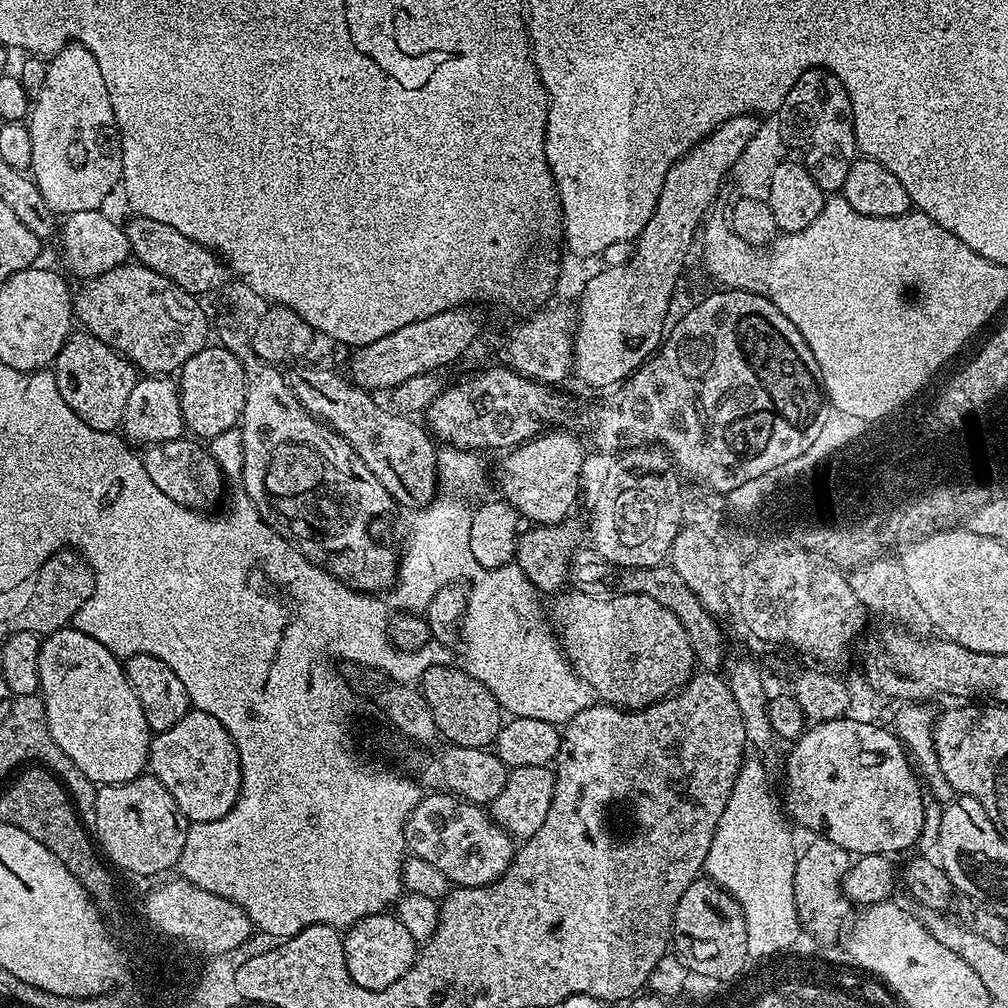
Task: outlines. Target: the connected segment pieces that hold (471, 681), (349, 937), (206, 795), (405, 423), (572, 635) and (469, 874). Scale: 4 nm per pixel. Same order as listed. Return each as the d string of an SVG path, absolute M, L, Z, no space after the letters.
M437 662L431 668L424 670L424 675L418 681L418 687L424 693L426 706L430 708L430 714L434 718L434 726L437 733L443 739L445 736L449 740L447 742L449 745L458 748L487 749L495 741L502 727L500 703L496 701L494 694L490 694L490 690L486 690L486 686L482 686L482 682L474 679L470 673L464 671L463 667L447 668L443 662Z
M387 911L376 916L367 916L356 921L343 933L342 968L352 975L357 989L365 992L377 992L402 978L410 966L414 966L418 955L418 941L412 937L410 930L394 914Z
M189 710L174 726L155 733L148 748L148 768L170 790L177 813L193 825L222 818L240 797L238 750L222 722L205 712Z
M308 364L305 368L293 367L292 373L287 373L288 385L292 387L292 392L296 396L296 401L311 414L314 419L321 420L329 428L334 429L348 445L366 462L366 470L382 482L382 490L390 494L390 498L400 507L412 508L411 510L422 510L436 497L438 491L438 477L436 474L436 454L438 444L430 435L427 427L423 423L415 424L415 419L402 416L399 412L389 410L383 403L380 404L373 393L359 388L352 383L345 375L339 376L336 372L331 372L328 368L315 368Z
M561 590L555 594L549 595L547 599L543 601L542 611L559 643L560 651L563 652L565 658L568 659L568 663L571 664L572 669L576 671L576 677L582 682L586 682L589 687L592 688L593 697L595 697L597 701L611 704L613 708L622 708L625 710L648 708L651 704L657 702L657 700L662 700L665 696L669 696L672 693L679 691L680 688L688 683L693 675L696 666L693 648L691 647L680 620L678 620L670 610L666 610L664 606L660 606L656 600L648 598L646 594L611 596L610 598L603 600L596 595L585 596L584 593L579 590Z
M429 791L404 823L404 847L411 855L426 858L430 866L442 870L453 885L477 888L492 884L512 864L514 840L496 825L481 805L462 800L450 792Z

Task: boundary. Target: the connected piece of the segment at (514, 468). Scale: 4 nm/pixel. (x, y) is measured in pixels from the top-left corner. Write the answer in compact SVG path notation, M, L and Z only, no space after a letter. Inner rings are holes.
M549 430L511 449L496 468L499 495L533 525L560 524L569 519L580 492L580 471L584 468L584 448L568 432Z

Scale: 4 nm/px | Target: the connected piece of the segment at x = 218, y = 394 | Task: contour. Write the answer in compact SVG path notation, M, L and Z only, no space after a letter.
M205 346L178 370L178 395L180 416L184 419L185 429L193 437L211 442L218 434L233 431L239 425L240 415L246 406L243 360L239 360L225 348Z

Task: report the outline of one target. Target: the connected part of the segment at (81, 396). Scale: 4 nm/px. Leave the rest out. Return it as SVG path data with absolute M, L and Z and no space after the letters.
M76 330L60 347L60 352L51 365L50 371L58 386L58 394L62 394L62 402L66 402L66 406L70 406L70 410L74 410L74 414L78 414L82 422L86 422L86 426L103 432L116 432L120 428L122 410L126 410L126 398L130 398L130 390L134 390L138 379L137 369L129 364L120 353L108 348L90 333Z

